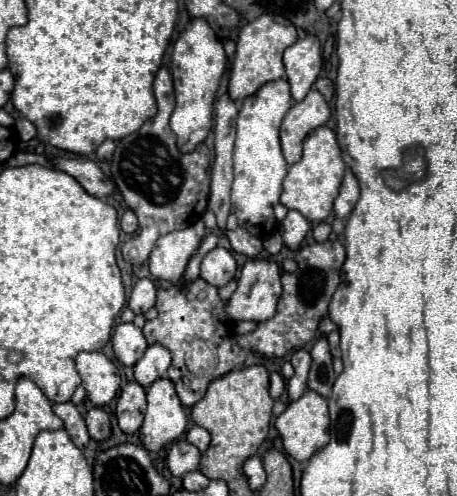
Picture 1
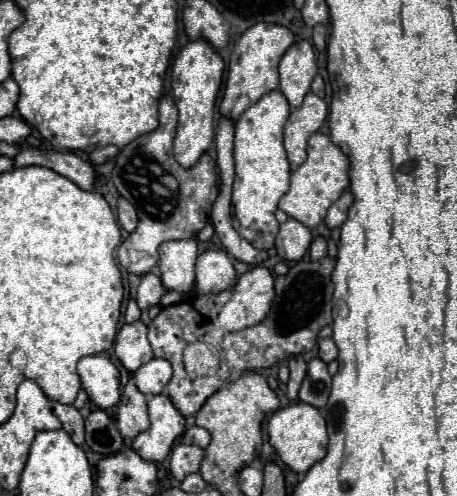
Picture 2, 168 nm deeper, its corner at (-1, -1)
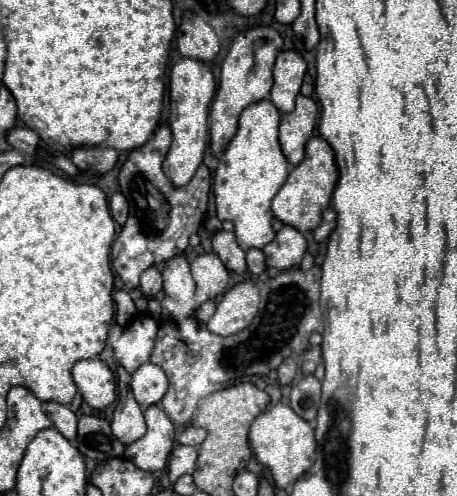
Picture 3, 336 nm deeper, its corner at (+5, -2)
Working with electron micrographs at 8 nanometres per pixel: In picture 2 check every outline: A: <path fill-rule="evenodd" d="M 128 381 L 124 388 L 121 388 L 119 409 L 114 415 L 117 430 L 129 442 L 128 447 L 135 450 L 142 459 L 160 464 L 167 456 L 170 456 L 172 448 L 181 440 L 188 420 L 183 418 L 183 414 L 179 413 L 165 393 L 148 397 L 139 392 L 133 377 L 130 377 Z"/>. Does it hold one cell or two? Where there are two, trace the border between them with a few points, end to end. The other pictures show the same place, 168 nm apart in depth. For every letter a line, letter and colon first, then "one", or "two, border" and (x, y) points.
A: two, border (149, 397), (147, 399), (149, 425), (128, 441)

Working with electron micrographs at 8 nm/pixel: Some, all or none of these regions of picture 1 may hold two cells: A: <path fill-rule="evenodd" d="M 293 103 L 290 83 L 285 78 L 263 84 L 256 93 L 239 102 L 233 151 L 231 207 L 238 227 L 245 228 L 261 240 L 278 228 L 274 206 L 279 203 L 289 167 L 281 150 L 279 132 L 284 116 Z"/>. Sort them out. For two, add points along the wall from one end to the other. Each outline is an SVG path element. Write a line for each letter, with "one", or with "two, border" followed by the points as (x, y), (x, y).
A: one

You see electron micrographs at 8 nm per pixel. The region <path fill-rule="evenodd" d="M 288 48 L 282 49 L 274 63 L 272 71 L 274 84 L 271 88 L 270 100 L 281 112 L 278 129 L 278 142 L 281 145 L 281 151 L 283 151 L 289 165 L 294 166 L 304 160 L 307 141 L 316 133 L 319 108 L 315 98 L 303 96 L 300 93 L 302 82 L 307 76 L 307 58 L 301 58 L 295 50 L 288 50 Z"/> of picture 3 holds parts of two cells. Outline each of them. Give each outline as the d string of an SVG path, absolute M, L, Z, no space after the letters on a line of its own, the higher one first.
M282 49L273 66L273 87L270 100L282 113L293 111L302 82L307 76L307 58L301 58L295 50Z
M299 93L293 111L280 113L278 142L289 165L304 160L307 141L316 133L318 110L315 98Z

